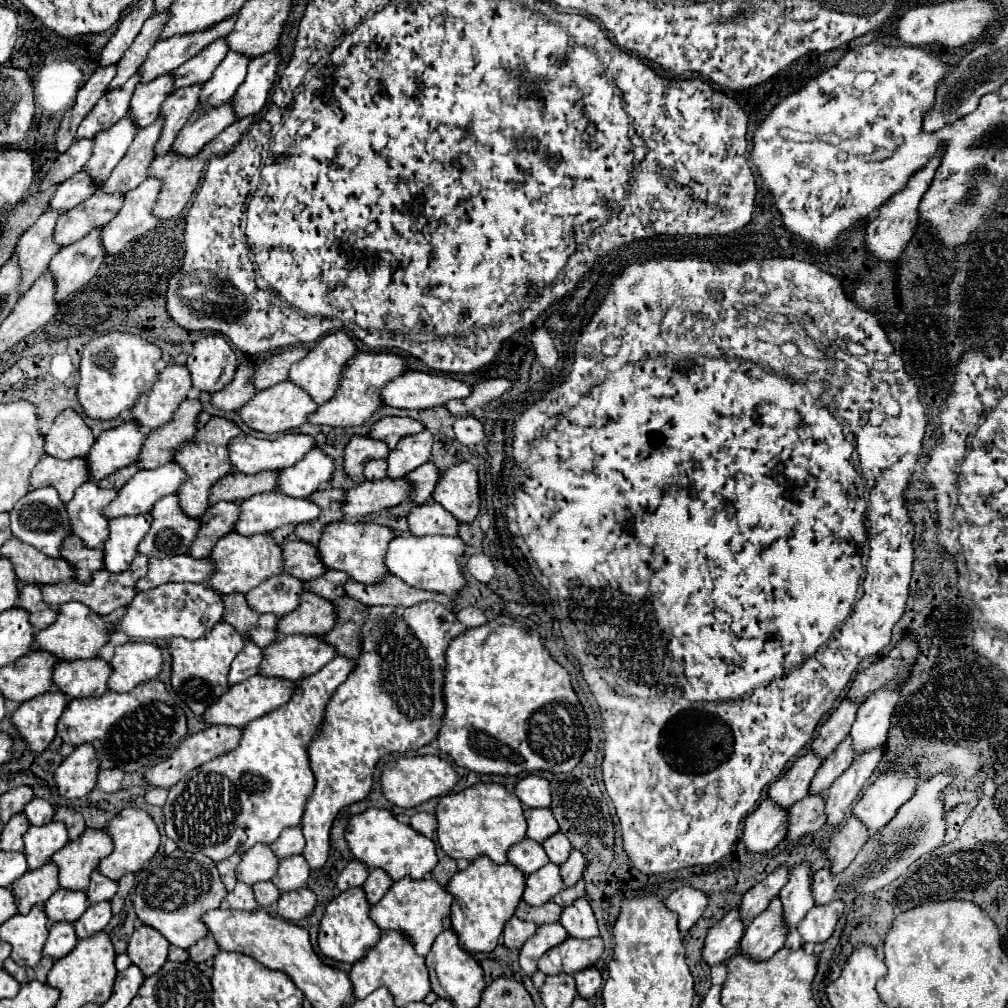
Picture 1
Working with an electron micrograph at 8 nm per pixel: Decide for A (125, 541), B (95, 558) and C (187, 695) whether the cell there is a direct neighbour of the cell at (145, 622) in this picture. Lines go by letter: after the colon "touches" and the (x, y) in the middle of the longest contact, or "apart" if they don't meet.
A: apart
B: apart
C: touches (197, 638)

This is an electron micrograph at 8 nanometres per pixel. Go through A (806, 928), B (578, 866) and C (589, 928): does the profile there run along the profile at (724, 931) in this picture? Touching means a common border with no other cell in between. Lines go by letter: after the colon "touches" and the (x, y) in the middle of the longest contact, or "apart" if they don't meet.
A: apart
B: apart
C: apart

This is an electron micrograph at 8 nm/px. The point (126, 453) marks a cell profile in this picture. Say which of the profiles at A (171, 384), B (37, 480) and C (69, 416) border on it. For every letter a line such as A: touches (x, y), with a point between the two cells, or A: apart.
A: touches (139, 424)
B: touches (88, 469)
C: touches (92, 447)

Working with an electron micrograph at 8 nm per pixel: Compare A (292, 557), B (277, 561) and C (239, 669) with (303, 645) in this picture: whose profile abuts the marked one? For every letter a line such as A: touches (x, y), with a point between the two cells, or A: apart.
A: apart
B: apart
C: touches (262, 661)

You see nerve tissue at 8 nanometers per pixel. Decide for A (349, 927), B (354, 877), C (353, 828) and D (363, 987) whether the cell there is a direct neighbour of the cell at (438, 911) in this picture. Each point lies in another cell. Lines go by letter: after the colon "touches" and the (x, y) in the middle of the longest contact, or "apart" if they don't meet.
A: touches (373, 919)
B: apart
C: touches (407, 876)
D: touches (408, 938)

